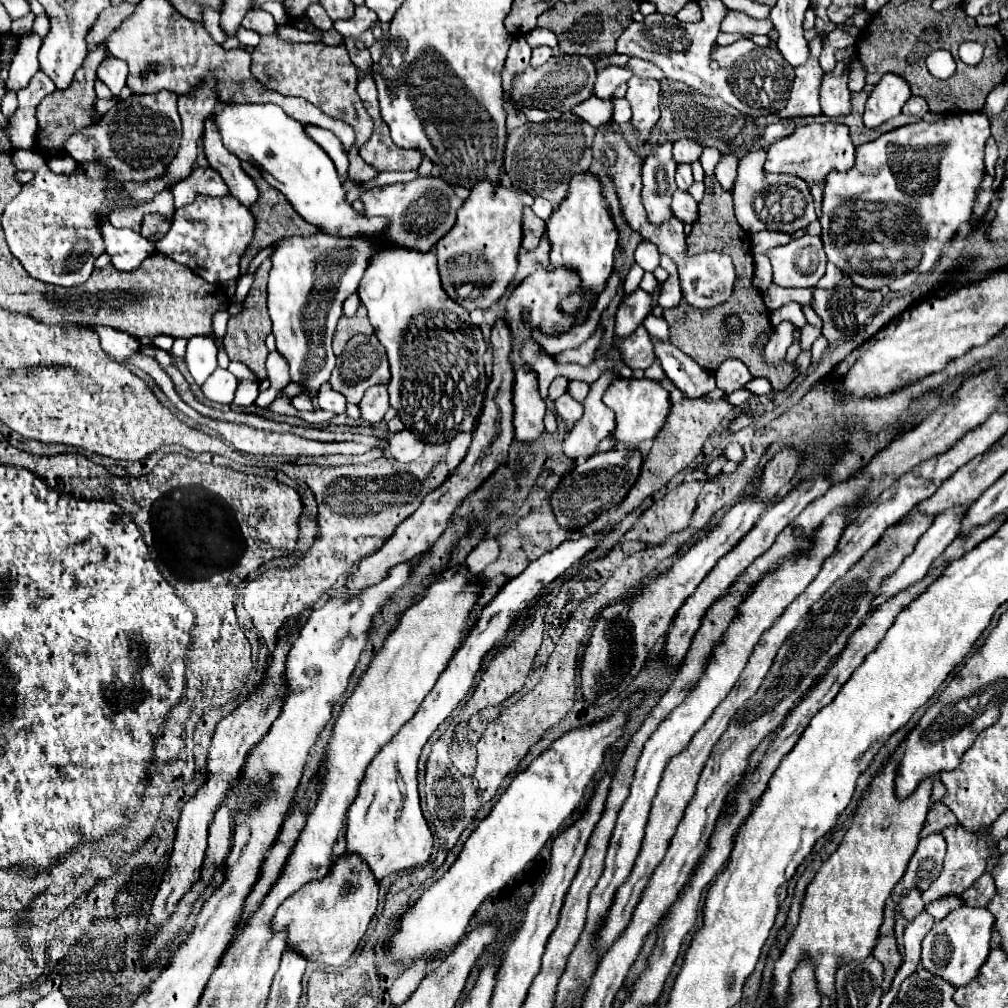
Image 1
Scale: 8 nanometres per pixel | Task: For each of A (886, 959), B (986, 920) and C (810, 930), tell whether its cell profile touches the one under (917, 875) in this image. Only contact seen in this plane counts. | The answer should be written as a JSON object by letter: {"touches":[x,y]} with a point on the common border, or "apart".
{"A":"apart","B":"apart","C":{"touches":[908,862]}}

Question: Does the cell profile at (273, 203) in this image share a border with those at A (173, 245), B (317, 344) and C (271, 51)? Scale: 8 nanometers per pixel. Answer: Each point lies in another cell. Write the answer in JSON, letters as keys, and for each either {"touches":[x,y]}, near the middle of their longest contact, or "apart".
{"A":{"touches":[251,239]},"B":{"touches":[295,235]},"C":"apart"}

